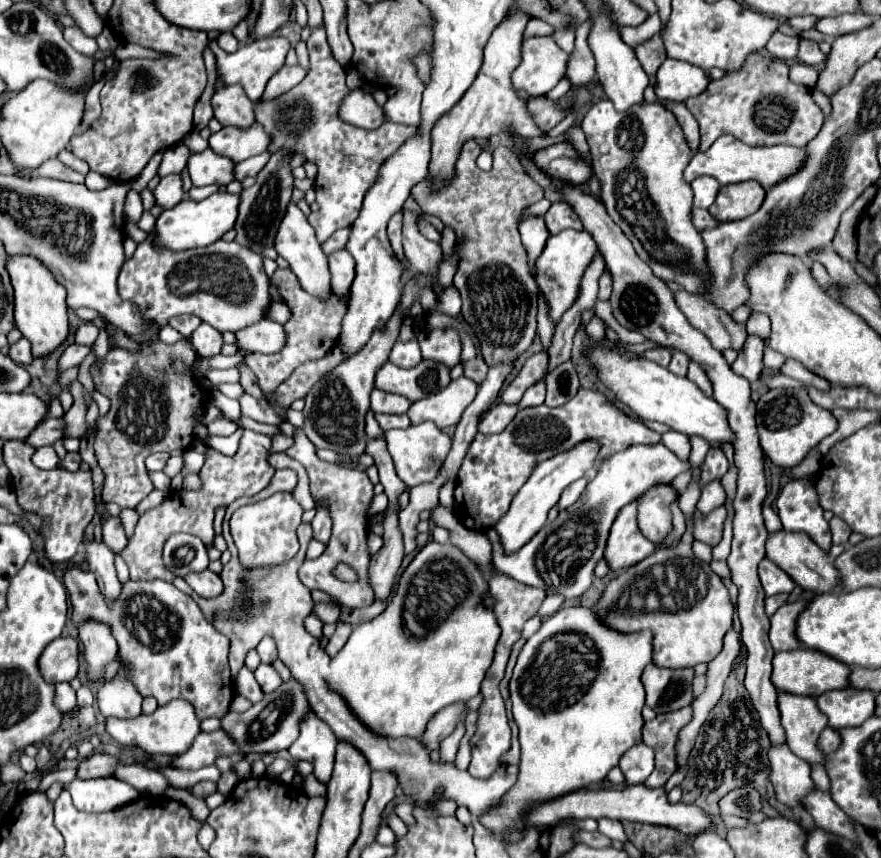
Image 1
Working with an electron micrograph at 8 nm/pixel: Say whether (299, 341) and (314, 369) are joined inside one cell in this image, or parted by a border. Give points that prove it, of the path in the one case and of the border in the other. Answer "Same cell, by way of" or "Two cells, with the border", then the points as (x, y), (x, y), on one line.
Two cells, with the border (275, 396), (278, 386), (283, 384), (300, 364), (306, 363), (308, 360), (323, 358), (332, 348), (338, 345)

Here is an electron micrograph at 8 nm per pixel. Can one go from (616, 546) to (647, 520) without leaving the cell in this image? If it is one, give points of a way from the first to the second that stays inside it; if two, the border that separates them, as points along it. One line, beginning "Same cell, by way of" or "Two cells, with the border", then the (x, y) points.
Two cells, with the border (633, 503), (637, 503), (637, 523), (640, 532), (650, 542), (655, 542), (657, 545)

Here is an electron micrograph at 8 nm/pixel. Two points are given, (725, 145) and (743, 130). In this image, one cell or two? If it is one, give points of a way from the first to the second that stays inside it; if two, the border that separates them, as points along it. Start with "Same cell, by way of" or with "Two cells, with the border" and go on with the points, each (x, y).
Two cells, with the border (699, 151), (705, 152), (723, 135), (732, 135), (735, 139), (748, 146), (790, 145), (806, 147)

